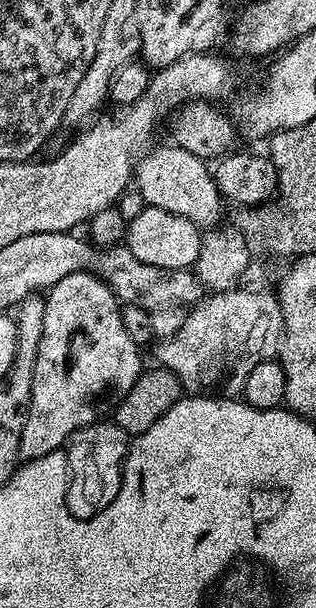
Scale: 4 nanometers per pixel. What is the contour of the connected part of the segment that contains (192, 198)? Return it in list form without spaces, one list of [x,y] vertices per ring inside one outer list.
[[[174,143],[153,149],[136,164],[133,170],[133,185],[134,188],[139,188],[139,193],[143,196],[142,204],[152,205],[161,211],[169,211],[173,215],[181,215],[200,227],[218,226],[225,201],[215,183],[208,162]]]

